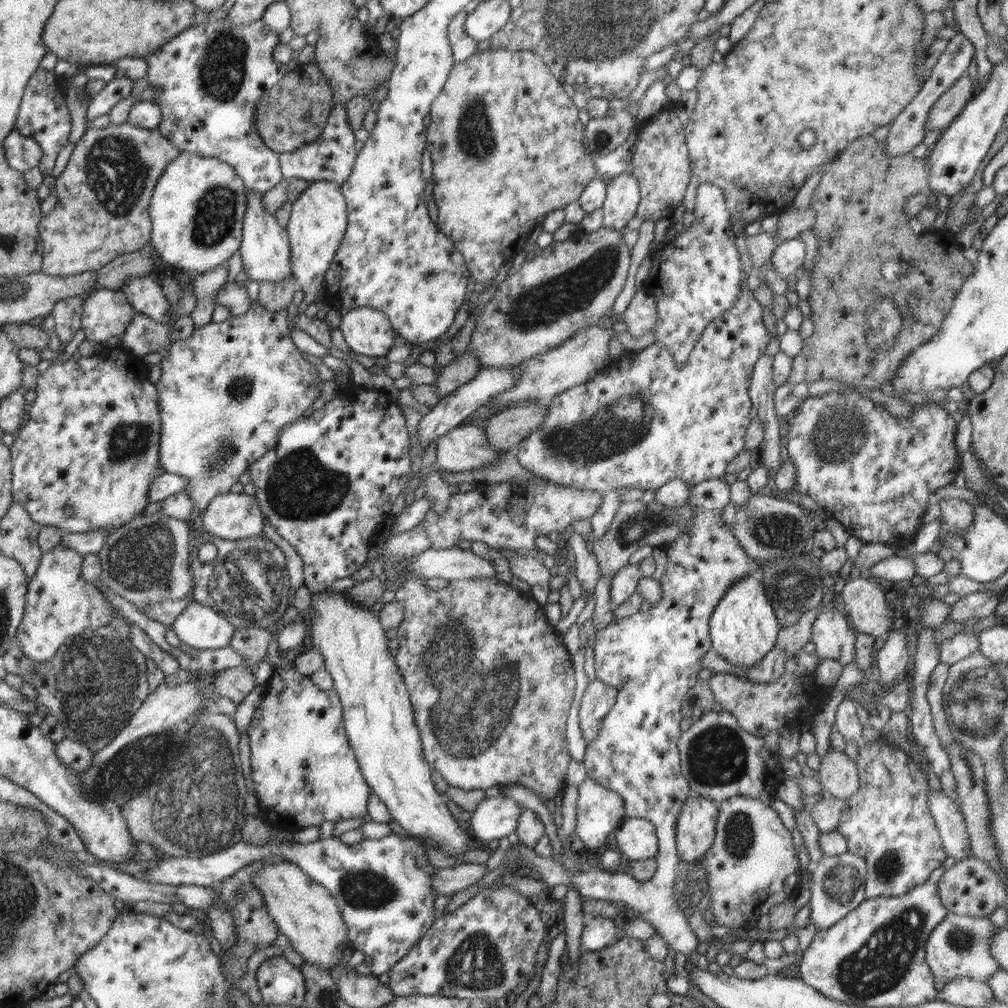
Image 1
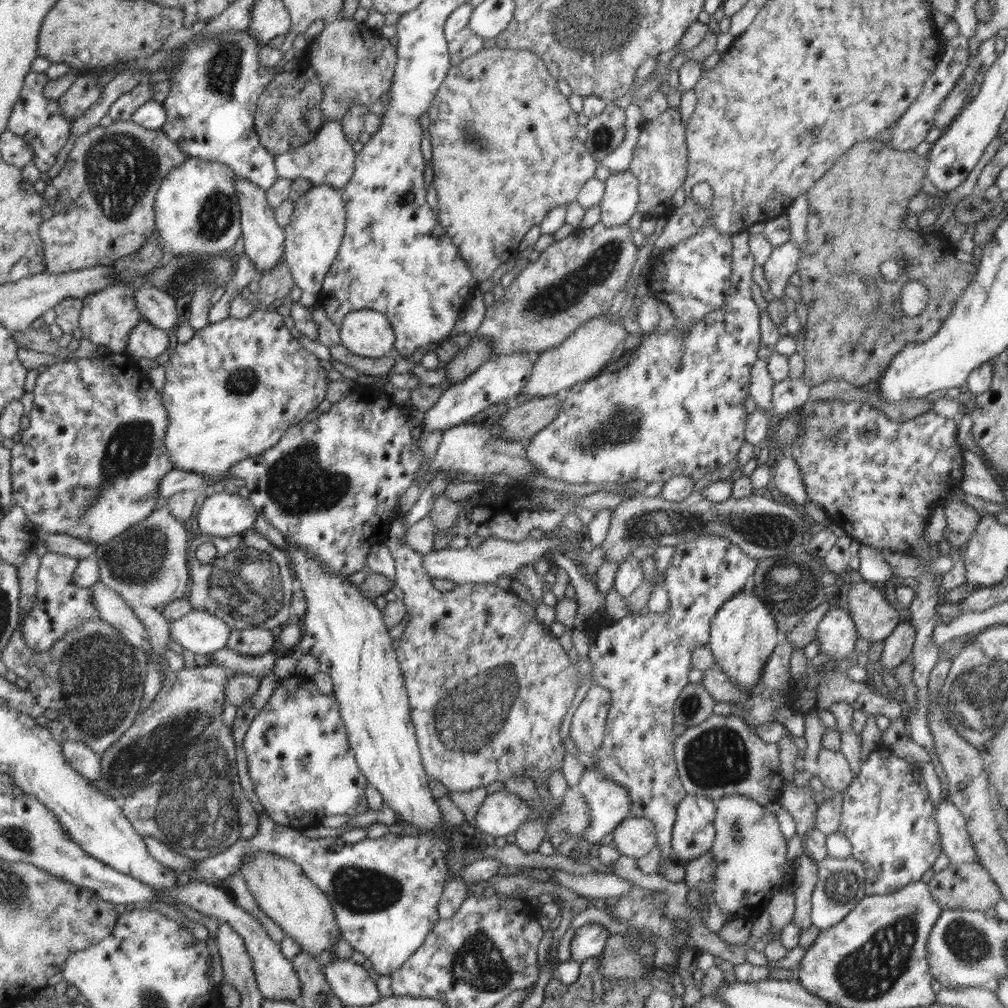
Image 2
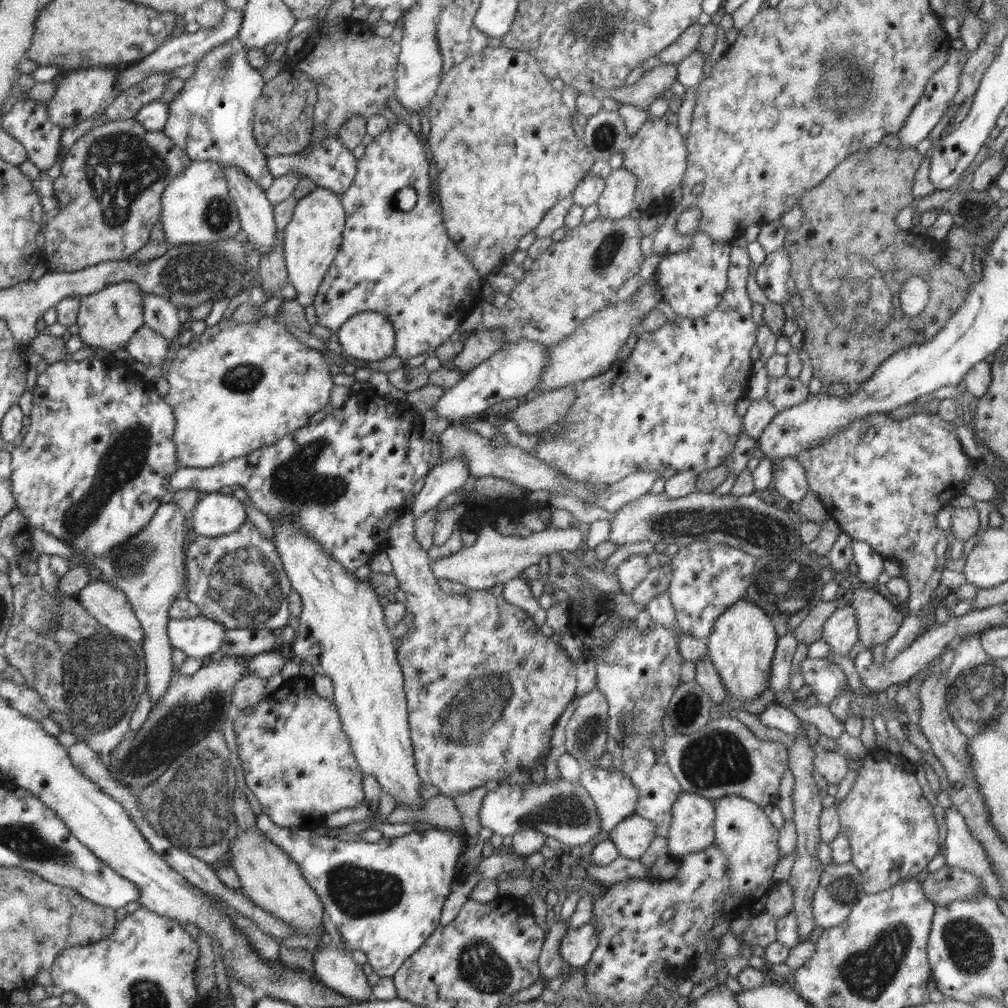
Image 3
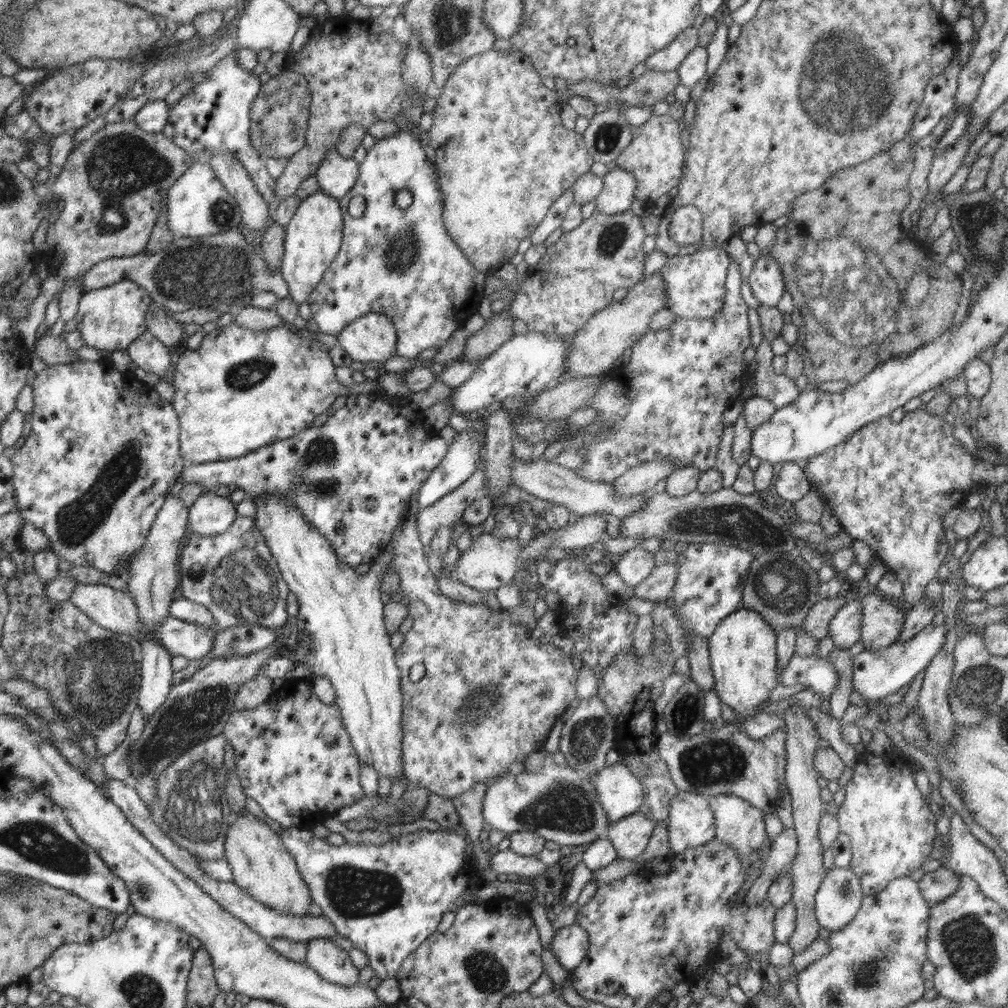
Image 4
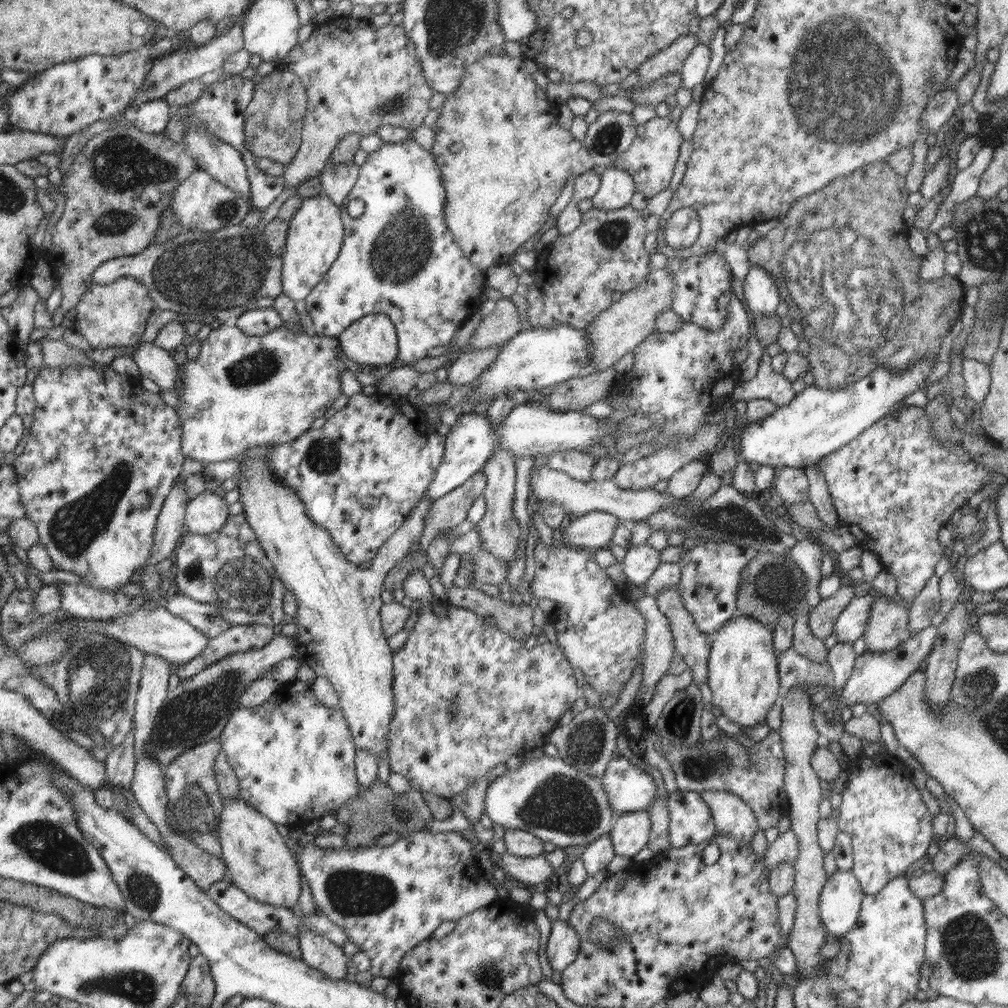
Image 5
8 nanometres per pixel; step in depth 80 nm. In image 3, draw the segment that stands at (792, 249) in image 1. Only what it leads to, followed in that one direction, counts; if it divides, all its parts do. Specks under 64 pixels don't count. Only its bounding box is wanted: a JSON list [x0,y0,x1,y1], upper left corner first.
[755,247,791,304]

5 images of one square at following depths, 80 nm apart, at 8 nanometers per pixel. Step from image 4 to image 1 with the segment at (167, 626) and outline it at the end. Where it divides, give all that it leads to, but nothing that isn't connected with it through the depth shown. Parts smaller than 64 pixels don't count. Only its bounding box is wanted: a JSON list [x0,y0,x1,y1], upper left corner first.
[171,600,236,650]

